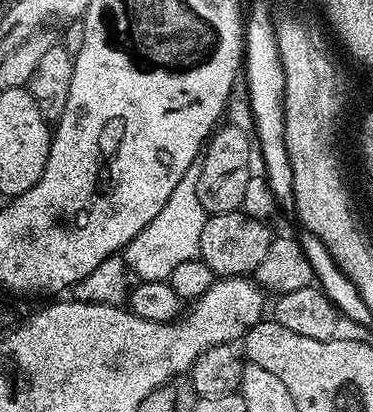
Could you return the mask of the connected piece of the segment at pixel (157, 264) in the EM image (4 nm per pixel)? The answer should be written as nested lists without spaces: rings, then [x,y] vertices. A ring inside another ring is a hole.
[[[198,164],[191,166],[181,176],[177,188],[173,188],[173,196],[165,200],[165,208],[149,220],[149,224],[122,251],[125,266],[136,279],[145,282],[165,282],[170,279],[173,268],[184,260],[199,257],[201,244],[201,228],[205,228],[209,215],[201,208],[201,200],[197,196],[197,180],[201,176]]]

